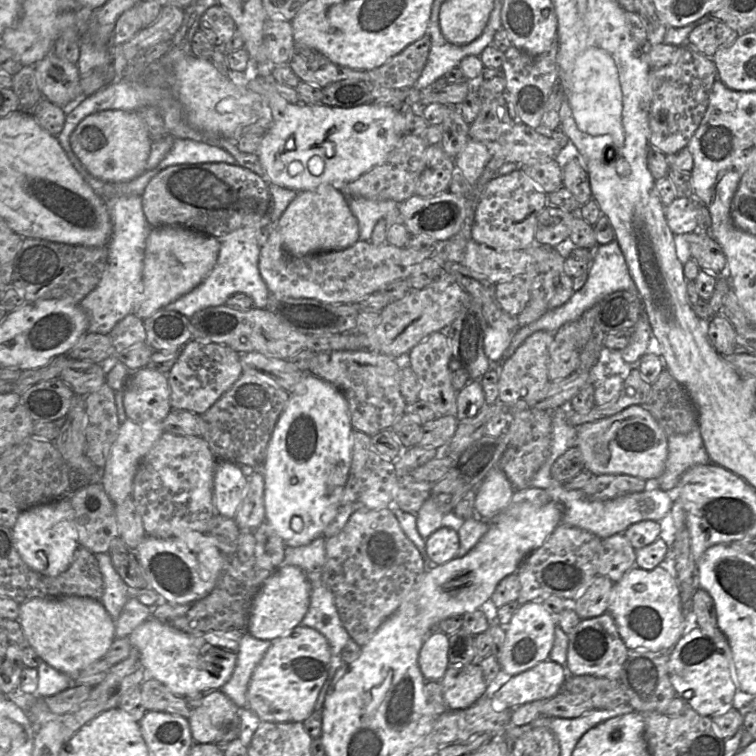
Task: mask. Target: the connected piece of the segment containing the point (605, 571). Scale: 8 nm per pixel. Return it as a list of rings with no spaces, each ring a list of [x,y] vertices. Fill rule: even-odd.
[[[624,533],[602,539],[597,559],[598,575],[608,577],[614,583],[636,565],[636,550]]]

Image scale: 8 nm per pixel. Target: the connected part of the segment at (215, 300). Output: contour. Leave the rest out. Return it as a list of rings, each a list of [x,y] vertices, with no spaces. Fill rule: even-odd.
[[[243,227],[219,238],[218,259],[208,276],[198,286],[169,303],[164,309],[191,318],[202,309],[225,305],[228,298],[235,293],[245,293],[253,300],[254,307],[265,309],[270,292],[258,267],[261,247],[256,241],[256,231],[259,228],[261,227]]]

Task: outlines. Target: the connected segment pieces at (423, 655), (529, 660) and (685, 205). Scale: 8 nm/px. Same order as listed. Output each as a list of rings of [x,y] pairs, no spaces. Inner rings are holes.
[[[434,627],[434,633],[424,640],[418,656],[418,666],[426,680],[440,681],[449,667],[448,635],[437,629]]]
[[[541,601],[520,604],[506,626],[506,636],[501,658],[501,670],[514,676],[549,658],[557,625],[555,616],[546,610]]]
[[[676,198],[665,207],[668,227],[676,237],[698,231],[698,202],[695,198]]]

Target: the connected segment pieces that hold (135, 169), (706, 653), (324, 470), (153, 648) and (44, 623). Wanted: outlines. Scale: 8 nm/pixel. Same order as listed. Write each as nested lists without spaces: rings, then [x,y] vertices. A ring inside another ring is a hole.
[[[103,110],[85,117],[70,135],[70,146],[85,169],[103,182],[131,181],[146,169],[152,139],[141,112]]]
[[[690,625],[669,651],[668,674],[676,695],[703,716],[732,708],[739,687],[729,642],[719,628],[702,630]]]
[[[305,373],[277,421],[262,463],[265,521],[286,546],[307,545],[323,536],[348,480],[353,430],[344,394],[328,382]],[[294,516],[302,519],[300,531],[291,528]]]
[[[153,617],[138,625],[128,638],[133,649],[139,652],[146,678],[160,681],[180,696],[221,688],[234,671],[239,650],[239,637],[215,632],[193,635]]]
[[[88,597],[30,599],[20,605],[18,620],[26,645],[34,648],[42,661],[73,681],[82,670],[103,658],[116,638],[112,617],[101,601]]]

